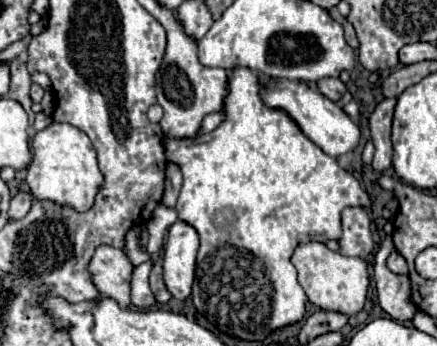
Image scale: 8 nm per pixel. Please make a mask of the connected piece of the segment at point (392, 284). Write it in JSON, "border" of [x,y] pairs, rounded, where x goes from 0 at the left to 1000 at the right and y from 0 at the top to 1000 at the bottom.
{"border":[[[883,682],[856,757],[856,809],[865,832],[870,890],[906,931],[938,931],[952,908],[938,873],[938,809],[934,798],[911,798],[883,775],[883,746],[902,723],[897,688]]]}

